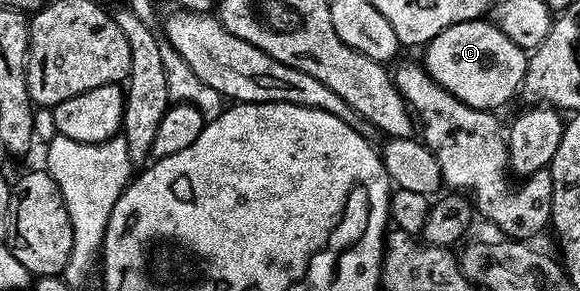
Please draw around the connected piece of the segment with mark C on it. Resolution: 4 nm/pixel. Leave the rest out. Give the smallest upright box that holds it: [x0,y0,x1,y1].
[425,18,527,112]

